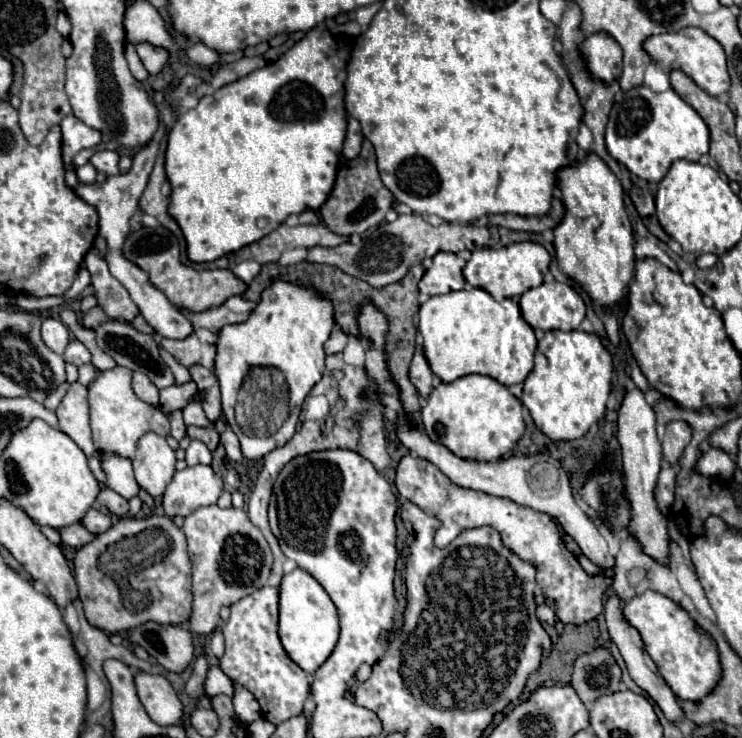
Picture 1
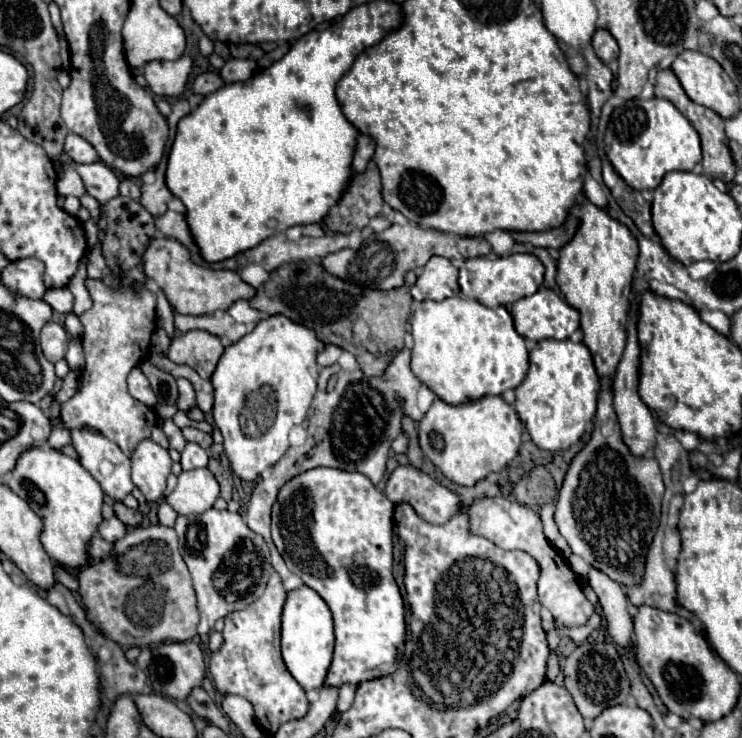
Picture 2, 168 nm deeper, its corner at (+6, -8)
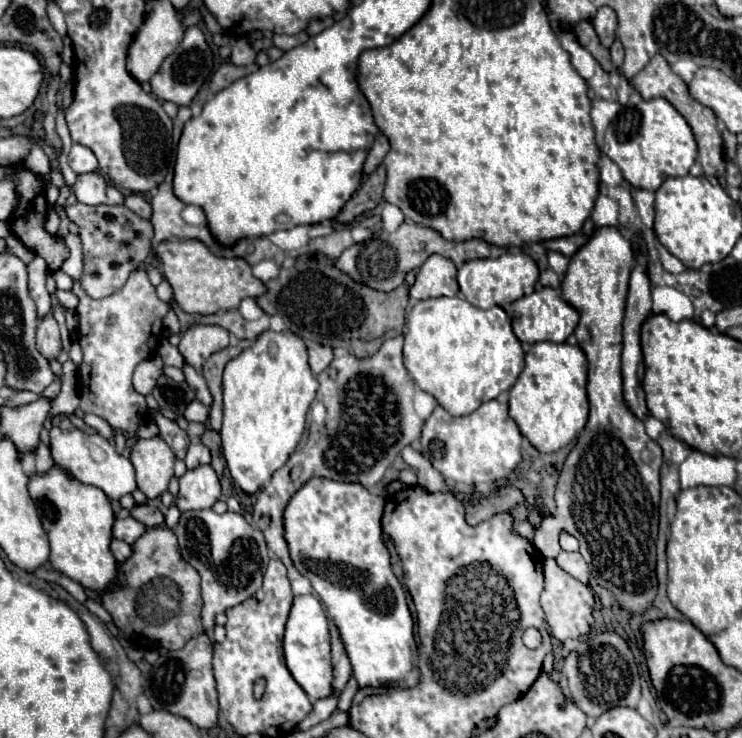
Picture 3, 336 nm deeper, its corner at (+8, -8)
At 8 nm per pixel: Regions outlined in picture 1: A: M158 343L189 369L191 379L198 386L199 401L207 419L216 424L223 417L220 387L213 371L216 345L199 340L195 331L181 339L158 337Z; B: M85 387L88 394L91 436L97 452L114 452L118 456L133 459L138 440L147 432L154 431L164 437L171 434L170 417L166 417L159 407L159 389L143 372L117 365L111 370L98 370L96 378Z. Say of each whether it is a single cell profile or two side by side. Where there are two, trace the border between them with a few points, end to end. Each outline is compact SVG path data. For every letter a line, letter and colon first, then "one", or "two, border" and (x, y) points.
A: two, border (189, 369), (193, 364), (199, 363), (212, 370)
B: two, border (133, 371), (130, 380), (133, 391), (144, 401), (158, 407)

